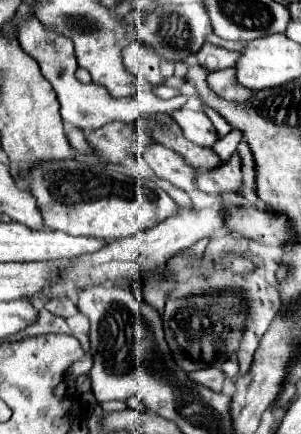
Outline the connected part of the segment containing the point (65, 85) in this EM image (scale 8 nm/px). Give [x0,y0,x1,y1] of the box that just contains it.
[19,16,187,132]

